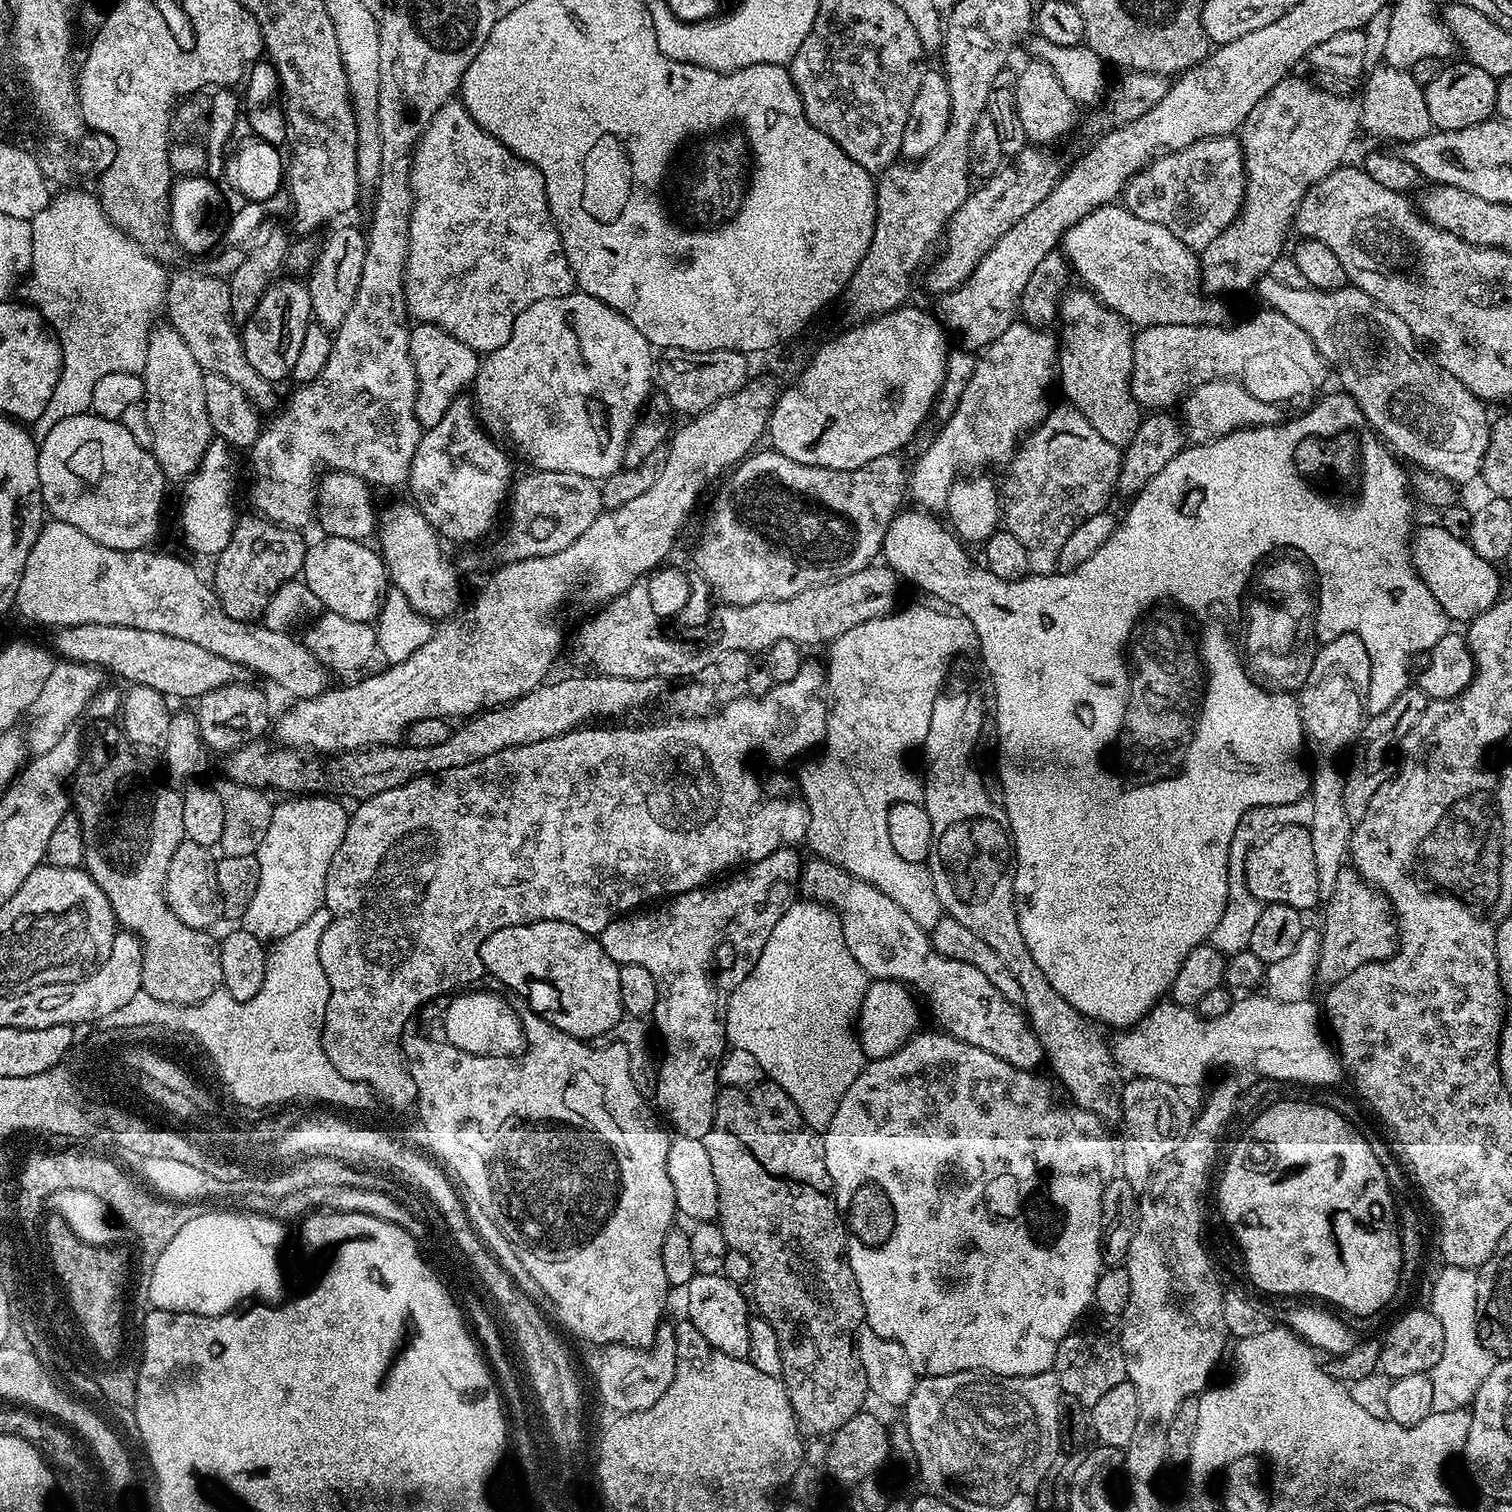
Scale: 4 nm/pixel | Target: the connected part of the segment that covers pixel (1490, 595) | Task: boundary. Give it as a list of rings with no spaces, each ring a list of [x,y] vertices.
[[[1432,522],[1425,528],[1417,527],[1410,537],[1410,551],[1413,568],[1430,590],[1430,594],[1434,594],[1436,607],[1448,615],[1449,621],[1471,622],[1501,599],[1497,565],[1493,561],[1478,558],[1467,540],[1454,538],[1454,534],[1441,528],[1439,523]]]

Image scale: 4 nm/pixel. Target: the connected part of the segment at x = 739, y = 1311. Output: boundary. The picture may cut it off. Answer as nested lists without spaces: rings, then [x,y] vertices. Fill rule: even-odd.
[[[723,1274],[696,1275],[686,1289],[686,1295],[688,1295],[686,1319],[696,1327],[701,1340],[710,1342],[710,1346],[722,1350],[722,1354],[744,1358],[748,1356],[750,1346],[748,1333],[750,1311],[748,1312],[748,1304],[740,1291],[742,1291],[741,1285],[733,1284]]]

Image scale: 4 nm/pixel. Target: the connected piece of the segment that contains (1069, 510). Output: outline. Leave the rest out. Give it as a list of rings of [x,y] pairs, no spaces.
[[[1056,408],[1052,412],[1052,428],[1056,433],[1048,436],[1048,428],[1044,424],[1040,424],[1028,437],[1024,440],[1024,445],[1017,450],[1012,456],[1012,465],[1008,468],[1008,477],[1004,480],[1004,488],[1002,484],[1002,524],[1010,534],[1014,534],[1014,538],[1018,538],[1018,542],[1022,542],[1022,546],[1026,549],[1026,562],[1028,563],[1029,573],[1038,576],[1050,576],[1056,572],[1056,563],[1058,562],[1058,554],[1062,550],[1062,546],[1066,546],[1066,538],[1070,538],[1070,534],[1074,534],[1074,530],[1078,526],[1082,526],[1082,522],[1086,522],[1086,518],[1090,518],[1094,514],[1105,511],[1109,507],[1108,499],[1112,496],[1112,488],[1117,487],[1120,477],[1120,461],[1122,459],[1121,449],[1116,448],[1110,442],[1106,442],[1106,438],[1098,435],[1083,418],[1077,419],[1077,424],[1073,426],[1072,432],[1060,432],[1068,424],[1068,416],[1062,409]]]

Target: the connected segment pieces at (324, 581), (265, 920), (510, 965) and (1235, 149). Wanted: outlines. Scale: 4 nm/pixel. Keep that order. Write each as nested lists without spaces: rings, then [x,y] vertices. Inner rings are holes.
[[[325,535],[324,540],[320,540],[315,545],[309,547],[304,555],[304,570],[302,579],[305,584],[318,594],[321,605],[327,611],[334,614],[342,614],[342,618],[350,618],[350,622],[362,622],[372,624],[380,615],[380,610],[384,604],[384,599],[390,591],[389,573],[385,568],[384,559],[375,547],[371,548],[371,543],[357,542],[350,538],[340,538],[338,536]]]
[[[324,794],[316,800],[290,799],[294,800],[272,809],[271,824],[254,854],[260,872],[258,890],[242,917],[243,928],[265,942],[290,934],[323,907],[334,854],[348,829],[350,814],[341,801]]]
[[[539,920],[533,924],[499,928],[480,944],[480,957],[489,977],[492,975],[498,983],[505,984],[509,993],[527,1001],[532,1011],[538,1013],[543,1020],[576,1040],[592,1042],[595,1036],[604,1036],[607,1032],[609,1035],[625,1015],[618,986],[620,965],[613,962],[606,950],[602,950],[597,937],[586,934],[570,922]]]
[[[1235,135],[1210,136],[1207,140],[1195,140],[1190,146],[1176,152],[1164,152],[1136,173],[1122,193],[1123,207],[1129,208],[1138,218],[1166,226],[1174,238],[1178,238],[1186,247],[1202,250],[1226,230],[1244,202],[1244,151]]]

